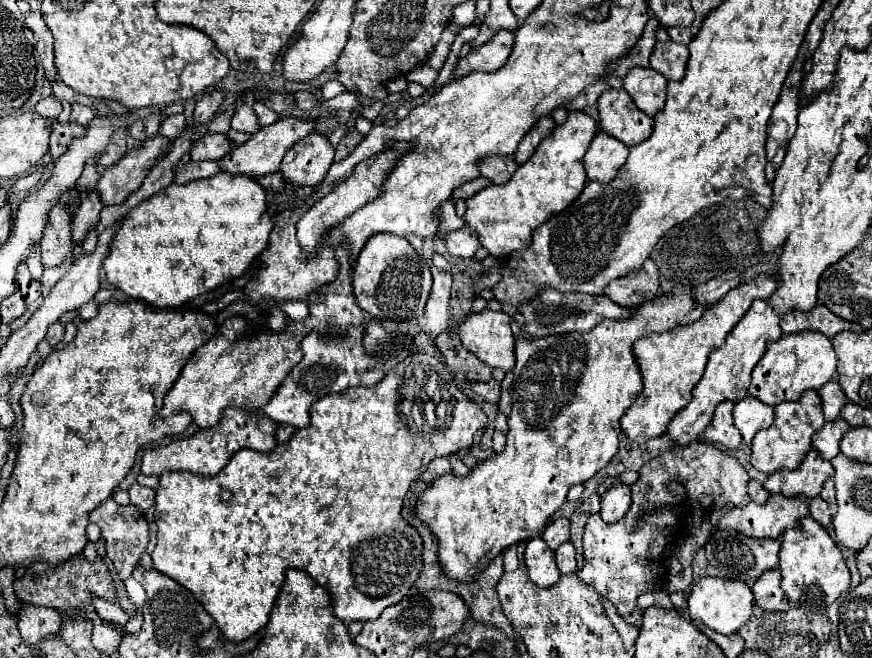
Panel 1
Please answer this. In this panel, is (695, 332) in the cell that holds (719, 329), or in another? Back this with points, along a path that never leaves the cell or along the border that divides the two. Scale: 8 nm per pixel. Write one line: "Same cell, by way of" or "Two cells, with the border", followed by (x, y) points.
Same cell, by way of (707, 329)

